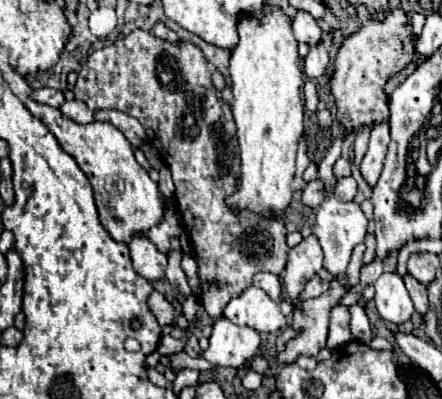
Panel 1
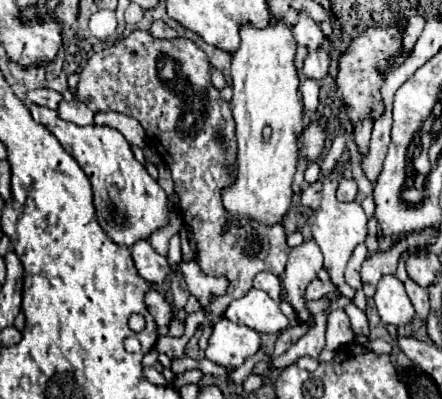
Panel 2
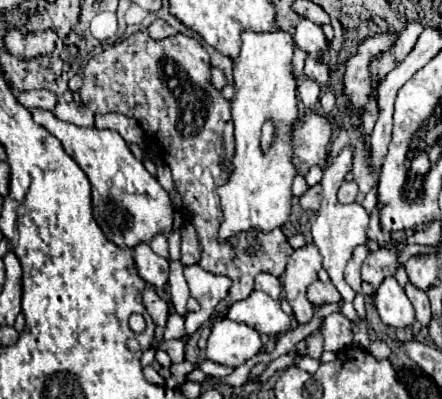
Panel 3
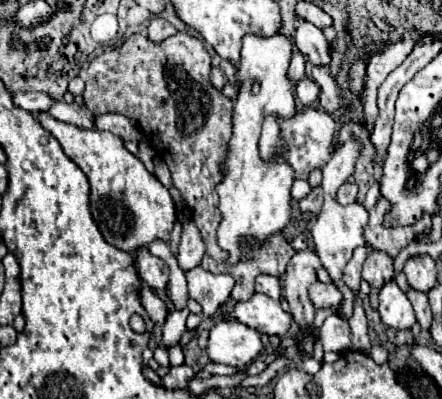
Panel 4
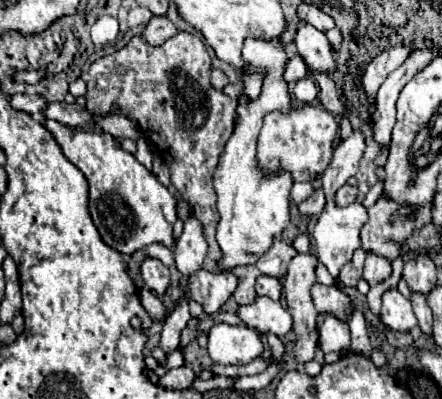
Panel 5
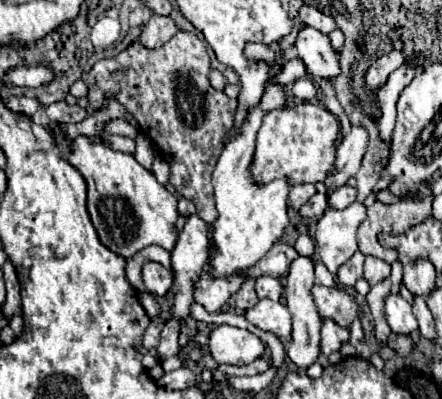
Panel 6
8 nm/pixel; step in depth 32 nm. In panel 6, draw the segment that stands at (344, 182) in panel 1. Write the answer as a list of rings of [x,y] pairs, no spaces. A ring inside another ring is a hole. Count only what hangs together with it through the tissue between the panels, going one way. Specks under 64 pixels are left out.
[[[340,186],[336,188],[330,196],[328,196],[328,204],[334,210],[344,210],[346,206],[350,206],[356,200],[356,190],[352,186]]]

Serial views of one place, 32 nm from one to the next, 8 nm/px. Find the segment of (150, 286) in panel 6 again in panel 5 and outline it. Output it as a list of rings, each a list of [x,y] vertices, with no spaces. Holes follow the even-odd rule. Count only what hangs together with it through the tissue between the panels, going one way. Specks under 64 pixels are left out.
[[[146,258],[146,262],[142,262],[140,266],[140,276],[144,280],[144,284],[158,296],[162,296],[168,288],[170,288],[170,272],[168,268],[152,258]]]

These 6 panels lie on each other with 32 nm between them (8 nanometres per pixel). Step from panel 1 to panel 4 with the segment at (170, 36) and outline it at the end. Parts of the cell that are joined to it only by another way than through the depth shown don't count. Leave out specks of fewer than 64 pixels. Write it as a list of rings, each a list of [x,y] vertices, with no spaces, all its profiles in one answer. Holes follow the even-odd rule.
[[[160,16],[152,18],[150,24],[148,24],[148,28],[146,28],[146,36],[148,36],[148,40],[154,42],[154,44],[164,42],[166,38],[174,36],[176,32],[178,32],[178,30],[176,30],[168,20],[164,20],[164,18],[160,18]]]

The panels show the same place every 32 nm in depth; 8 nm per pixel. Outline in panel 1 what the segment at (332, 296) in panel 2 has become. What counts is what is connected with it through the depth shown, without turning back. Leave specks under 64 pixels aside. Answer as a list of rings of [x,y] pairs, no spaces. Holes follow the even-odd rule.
[[[314,276],[314,278],[308,280],[308,284],[304,286],[304,292],[300,294],[300,298],[302,298],[302,300],[318,298],[318,296],[322,296],[328,288],[330,288],[330,284],[326,284],[326,282],[322,282],[318,276]]]

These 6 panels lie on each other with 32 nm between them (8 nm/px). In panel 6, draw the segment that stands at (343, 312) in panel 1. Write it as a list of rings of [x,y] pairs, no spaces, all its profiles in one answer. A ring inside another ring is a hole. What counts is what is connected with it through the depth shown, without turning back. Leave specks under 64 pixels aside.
[[[324,320],[322,326],[322,344],[320,350],[322,354],[332,354],[336,350],[340,350],[340,346],[348,340],[348,330],[340,328],[338,324],[332,324],[332,320]]]

